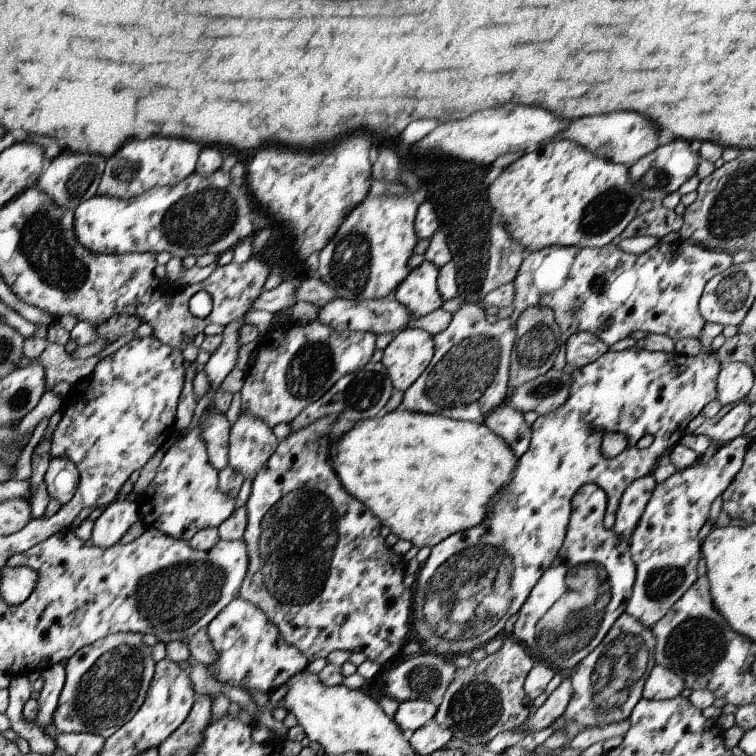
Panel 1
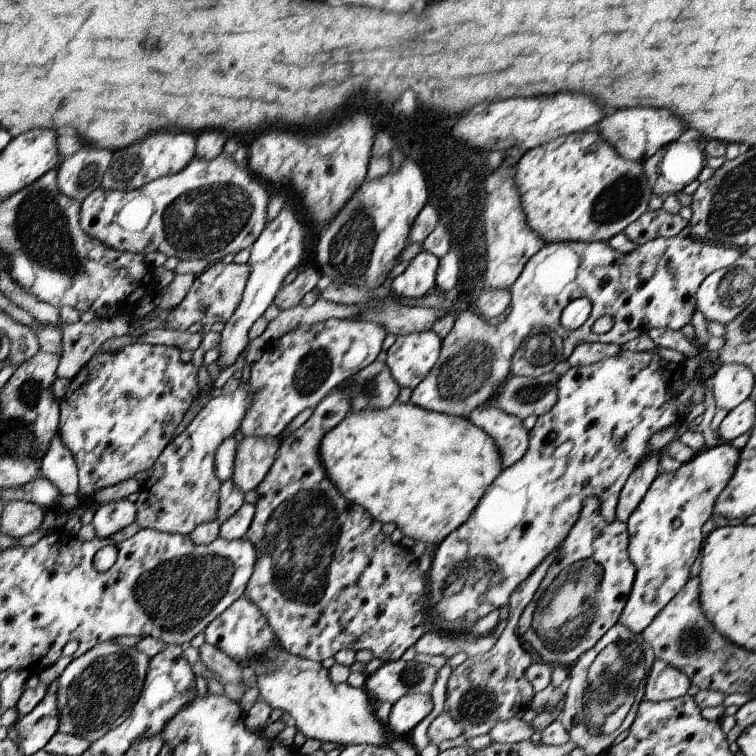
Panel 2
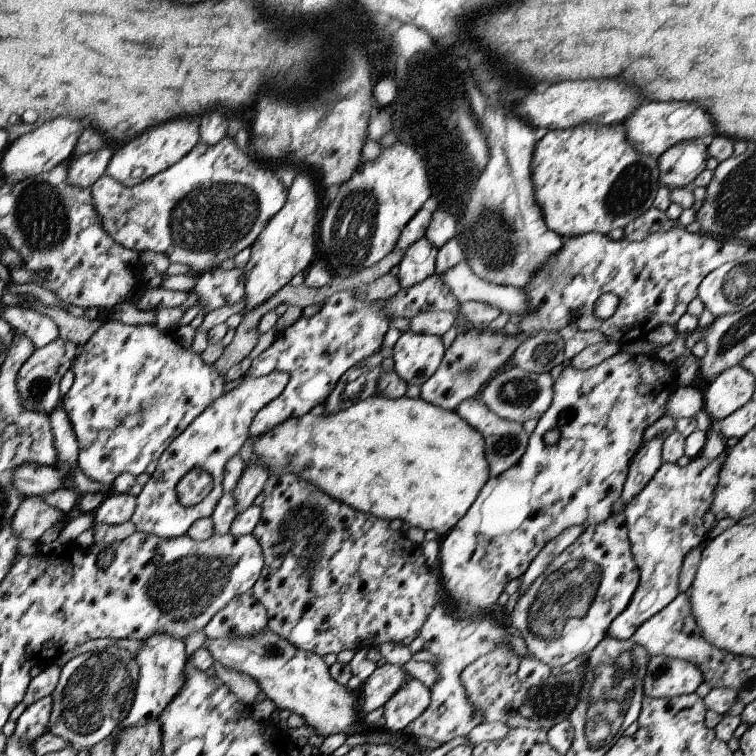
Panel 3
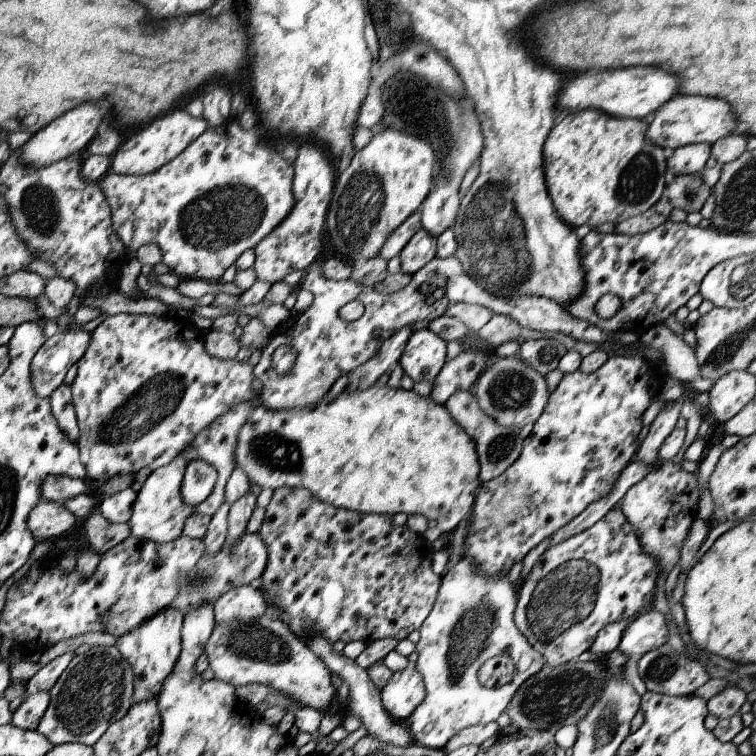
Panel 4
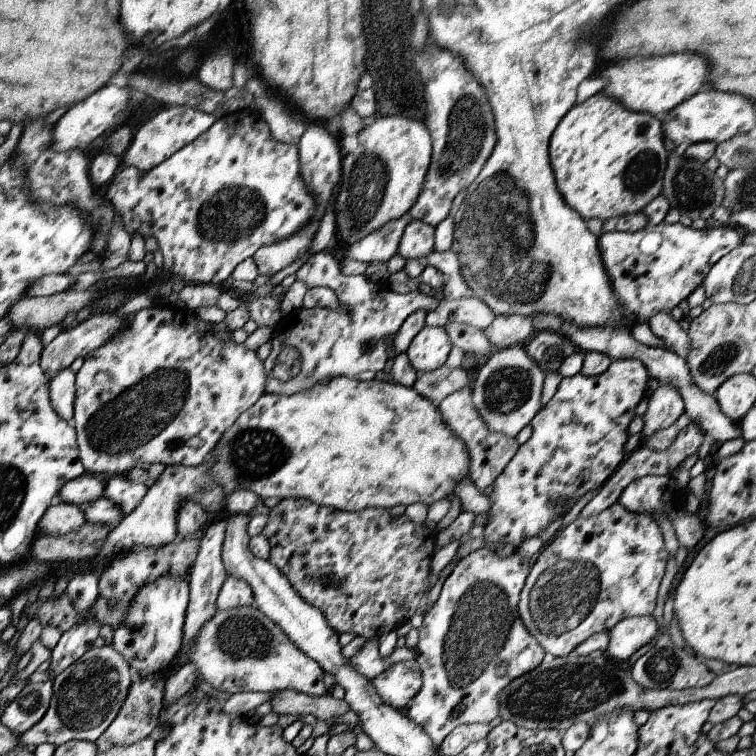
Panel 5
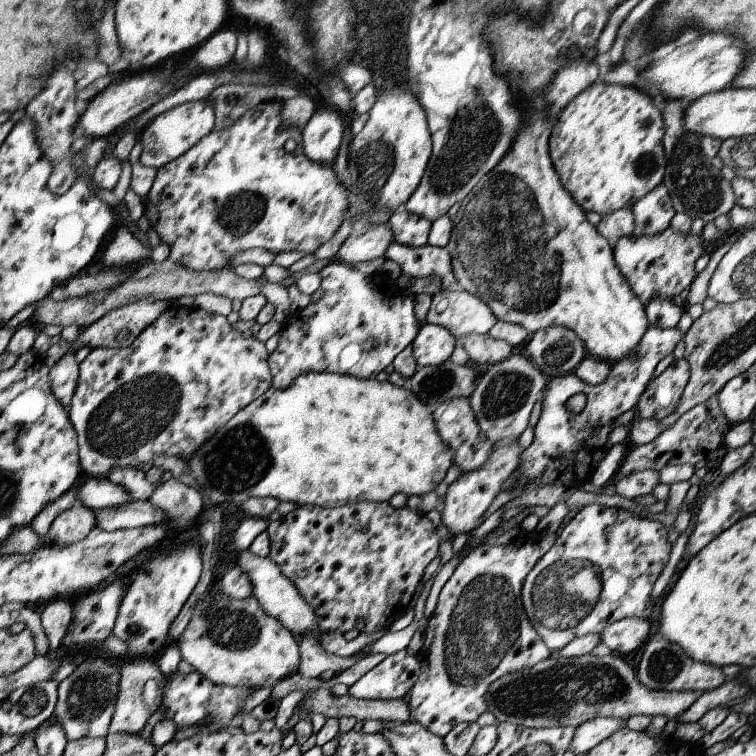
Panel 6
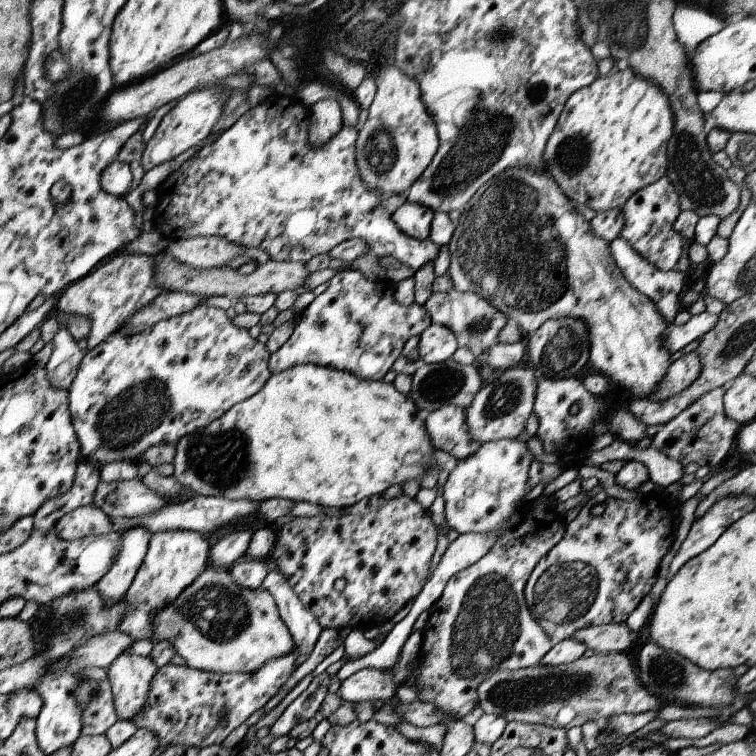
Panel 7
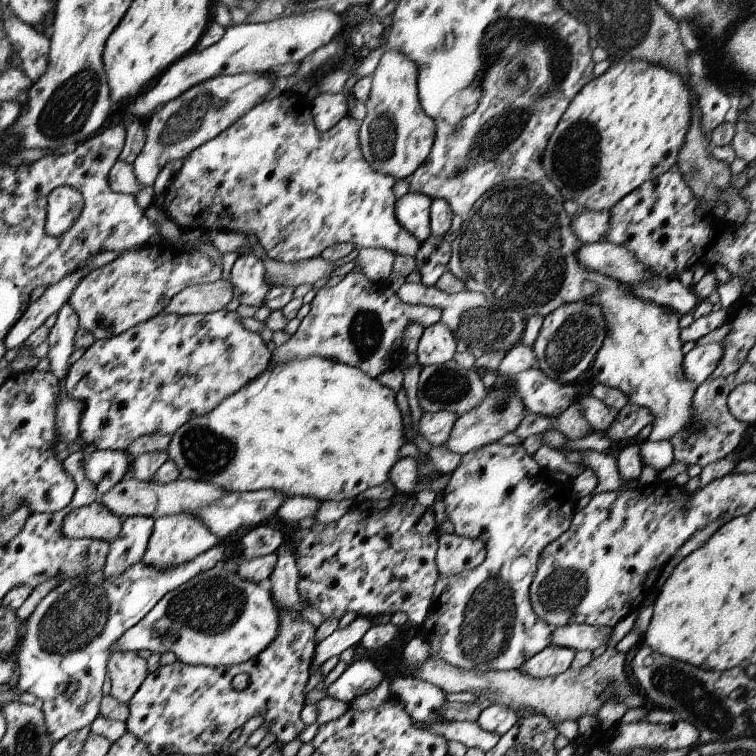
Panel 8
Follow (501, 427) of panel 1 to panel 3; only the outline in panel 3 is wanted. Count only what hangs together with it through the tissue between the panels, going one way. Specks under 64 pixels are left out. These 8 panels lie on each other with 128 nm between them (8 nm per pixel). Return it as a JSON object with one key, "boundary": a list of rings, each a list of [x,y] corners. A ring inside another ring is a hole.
{"boundary":[[[478,397],[460,402],[460,406],[455,411],[462,420],[466,420],[474,430],[478,430],[482,434],[486,448],[486,460],[488,460],[488,466],[490,466],[490,477],[502,474],[522,458],[529,441],[528,434],[522,428],[523,423],[500,418],[480,401]]]}

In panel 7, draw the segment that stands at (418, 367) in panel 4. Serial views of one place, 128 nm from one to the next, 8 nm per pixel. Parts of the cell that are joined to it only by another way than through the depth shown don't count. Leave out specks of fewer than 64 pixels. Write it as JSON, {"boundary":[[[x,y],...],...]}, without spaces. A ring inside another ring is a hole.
{"boundary":[[[431,323],[419,336],[418,354],[425,364],[437,364],[450,358],[458,347],[456,335],[449,328]]]}

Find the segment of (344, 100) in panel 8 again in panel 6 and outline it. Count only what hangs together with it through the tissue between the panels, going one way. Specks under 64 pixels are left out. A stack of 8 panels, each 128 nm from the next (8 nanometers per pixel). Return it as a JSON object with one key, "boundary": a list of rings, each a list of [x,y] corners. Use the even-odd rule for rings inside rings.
{"boundary":[[[330,108],[315,109],[302,131],[304,156],[318,164],[335,164],[344,138],[346,117]]]}

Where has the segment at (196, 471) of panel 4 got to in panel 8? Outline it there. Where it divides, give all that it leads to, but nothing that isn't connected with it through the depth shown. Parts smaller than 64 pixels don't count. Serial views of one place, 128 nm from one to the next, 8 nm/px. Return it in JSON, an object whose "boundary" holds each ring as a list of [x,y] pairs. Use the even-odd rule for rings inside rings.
{"boundary":[[[218,310],[210,314],[157,314],[150,318],[149,321],[142,322],[125,330],[124,333],[118,334],[117,337],[105,338],[104,340],[95,340],[90,348],[86,349],[84,355],[81,356],[70,367],[69,373],[66,375],[63,384],[70,398],[76,398],[82,403],[82,416],[80,416],[80,437],[84,440],[86,448],[91,444],[95,450],[119,450],[127,453],[130,444],[137,438],[145,437],[146,434],[165,434],[172,436],[181,429],[186,422],[190,422],[197,416],[210,414],[224,398],[236,394],[242,386],[248,384],[254,378],[258,378],[264,370],[266,370],[271,362],[272,351],[266,347],[266,343],[257,332],[250,331],[240,322],[240,315],[236,311]]]}

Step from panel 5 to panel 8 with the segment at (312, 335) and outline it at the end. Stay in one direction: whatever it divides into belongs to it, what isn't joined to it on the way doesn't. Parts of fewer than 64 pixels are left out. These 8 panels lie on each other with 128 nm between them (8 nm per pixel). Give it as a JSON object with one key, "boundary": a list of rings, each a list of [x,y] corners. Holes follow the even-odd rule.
{"boundary":[[[355,268],[336,286],[318,289],[308,315],[289,340],[273,350],[269,366],[316,355],[359,368],[366,376],[376,379],[397,366],[399,356],[403,355],[402,332],[406,332],[410,322],[426,328],[440,321],[441,312],[433,306],[402,302],[386,281],[372,282]]]}

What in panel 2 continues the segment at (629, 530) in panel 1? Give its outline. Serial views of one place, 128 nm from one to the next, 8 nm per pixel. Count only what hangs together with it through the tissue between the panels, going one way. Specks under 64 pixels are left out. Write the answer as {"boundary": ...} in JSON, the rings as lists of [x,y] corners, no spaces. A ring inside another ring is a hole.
{"boundary":[[[655,452],[643,459],[641,463],[638,463],[638,468],[630,473],[630,478],[626,480],[617,504],[616,519],[620,522],[627,524],[628,518],[638,508],[638,504],[642,502],[648,488],[658,476],[660,472],[658,455],[659,452]]]}

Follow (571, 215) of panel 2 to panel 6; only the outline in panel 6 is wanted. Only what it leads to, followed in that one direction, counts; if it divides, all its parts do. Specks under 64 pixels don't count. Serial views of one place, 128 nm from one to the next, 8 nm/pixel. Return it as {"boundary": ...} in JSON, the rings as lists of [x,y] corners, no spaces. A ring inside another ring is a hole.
{"boundary":[[[595,82],[578,94],[556,118],[549,139],[549,154],[562,187],[583,212],[608,215],[625,207],[631,208],[663,182],[666,173],[664,136],[661,104],[648,93],[634,86]]]}

